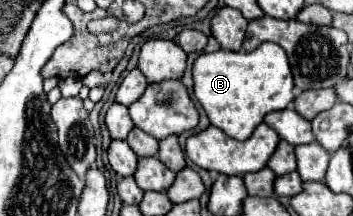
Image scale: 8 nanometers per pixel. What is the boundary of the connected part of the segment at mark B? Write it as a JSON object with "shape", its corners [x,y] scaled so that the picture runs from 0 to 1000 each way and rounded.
{"shape":[[[748,199],[714,245],[640,227],[612,245],[572,245],[550,282],[544,347],[550,440],[578,495],[595,569],[680,653],[714,625],[754,523],[810,505],[833,458],[833,375],[816,264],[793,208],[771,199]]]}

